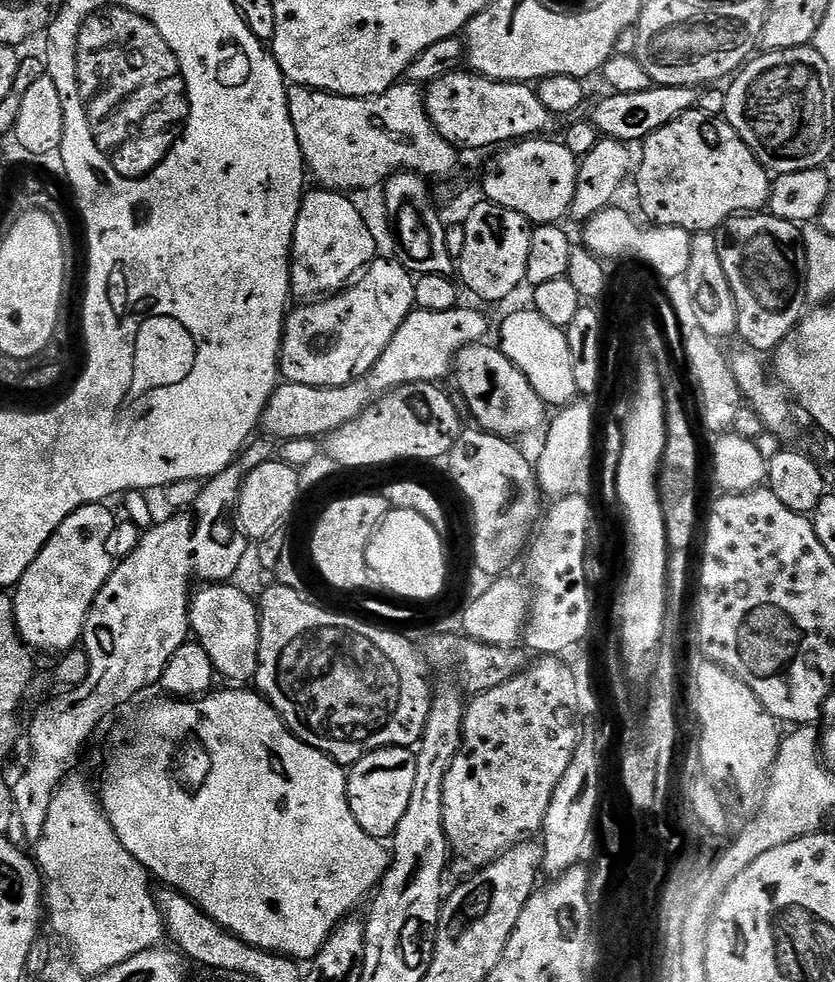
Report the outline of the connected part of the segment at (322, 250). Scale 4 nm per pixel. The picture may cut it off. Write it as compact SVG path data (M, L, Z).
M315 191L300 201L292 235L292 296L300 302L349 287L378 256L376 236L356 209L355 199L342 192Z

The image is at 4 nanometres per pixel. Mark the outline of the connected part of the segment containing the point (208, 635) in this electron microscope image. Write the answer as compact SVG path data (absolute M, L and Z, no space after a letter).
M208 584L189 600L189 629L210 656L217 673L231 683L246 684L257 672L257 650L260 648L260 613L253 597L231 584Z

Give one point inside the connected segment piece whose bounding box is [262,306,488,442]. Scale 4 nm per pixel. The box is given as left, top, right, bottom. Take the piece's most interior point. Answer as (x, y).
(424, 351)

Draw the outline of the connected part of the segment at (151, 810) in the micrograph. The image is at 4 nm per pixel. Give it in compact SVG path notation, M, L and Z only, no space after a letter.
M227 686L219 692L213 690L193 702L188 698L163 698L164 700L156 700L153 704L148 704L132 721L128 724L128 729L117 738L112 744L112 753L108 756L108 761L104 764L104 781L101 782L100 788L98 784L98 799L101 808L108 816L109 822L114 826L114 830L118 834L118 838L122 842L122 846L126 846L126 850L130 850L130 854L134 854L134 858L142 867L147 870L153 877L156 876L161 880L161 885L167 886L169 889L176 889L184 896L188 896L214 922L220 924L222 929L231 932L242 942L248 943L251 947L261 948L268 953L279 953L285 957L291 957L297 962L311 962L320 951L322 946L327 942L328 936L336 929L336 925L349 915L351 908L356 908L360 903L367 901L373 895L374 889L380 884L384 875L387 874L390 861L390 852L381 841L375 840L370 834L366 834L366 830L362 830L362 826L358 826L358 822L354 818L354 814L350 810L350 802L348 801L348 772L336 761L331 760L324 752L319 752L314 746L310 746L306 742L302 742L293 732L286 727L284 719L280 717L272 705L260 695L259 691L251 690L247 692L244 686Z

